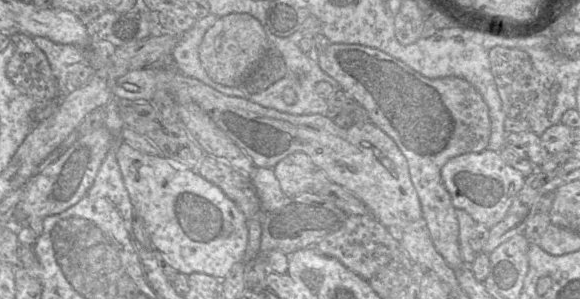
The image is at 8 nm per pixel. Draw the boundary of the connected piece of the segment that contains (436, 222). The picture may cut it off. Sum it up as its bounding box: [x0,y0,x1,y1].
[313,43,491,270]

